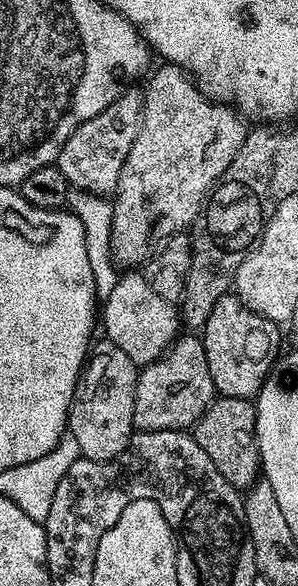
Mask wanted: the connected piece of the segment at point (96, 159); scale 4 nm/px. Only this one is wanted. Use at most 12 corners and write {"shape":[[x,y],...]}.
{"shape":[[131,86],[64,142],[71,189],[109,197],[136,142],[141,87]]}

